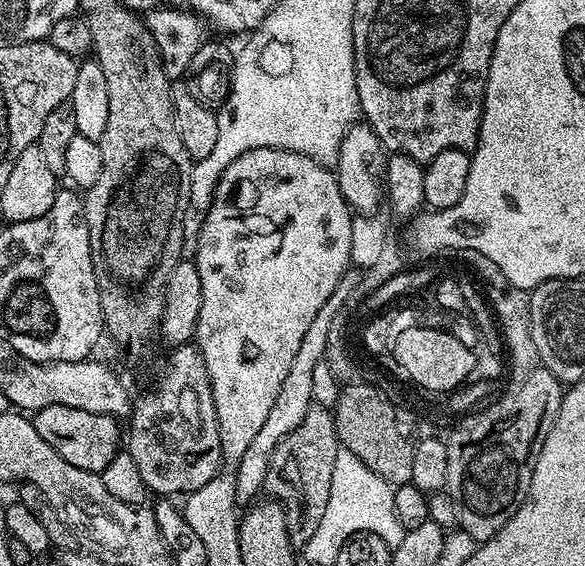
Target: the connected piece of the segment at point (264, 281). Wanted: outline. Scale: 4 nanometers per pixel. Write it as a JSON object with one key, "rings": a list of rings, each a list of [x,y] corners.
{"rings":[[[256,148],[231,162],[227,170],[217,183],[217,189],[213,195],[213,205],[207,210],[203,226],[199,230],[197,239],[197,255],[195,263],[199,270],[199,278],[203,282],[203,306],[199,306],[199,322],[195,343],[201,352],[205,363],[205,369],[209,375],[211,394],[215,398],[215,414],[219,422],[219,438],[221,439],[221,454],[226,461],[238,462],[243,457],[247,446],[254,441],[255,436],[263,427],[263,422],[275,405],[275,398],[291,368],[291,362],[302,345],[303,336],[311,325],[312,319],[322,309],[332,292],[339,286],[340,280],[346,276],[351,261],[351,230],[353,229],[354,213],[348,202],[344,200],[340,187],[337,184],[336,175],[330,169],[317,164],[311,158],[307,158],[301,152],[288,152],[282,148]]]}

